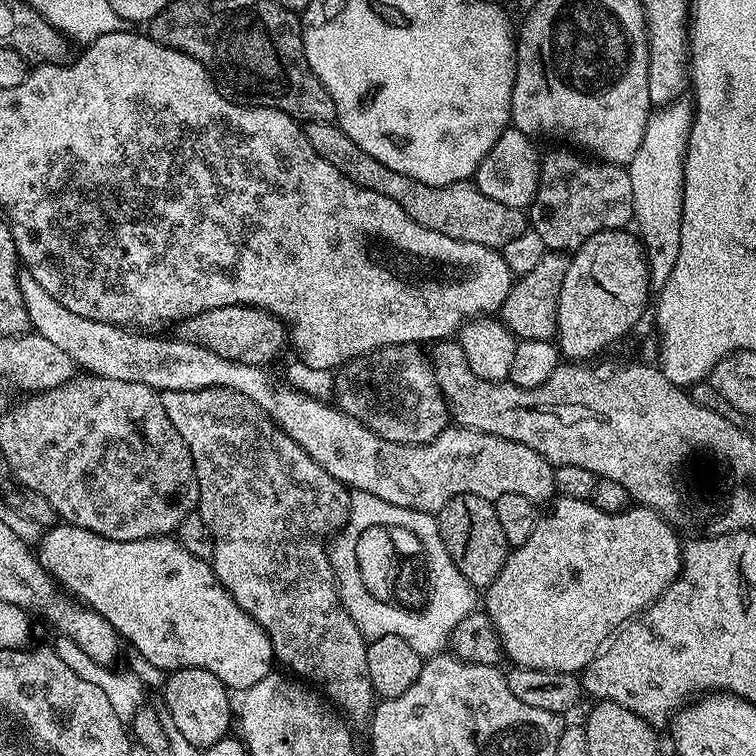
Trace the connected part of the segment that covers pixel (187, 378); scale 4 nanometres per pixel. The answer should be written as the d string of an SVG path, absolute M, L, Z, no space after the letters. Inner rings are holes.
M27 270L21 271L20 273L20 289L22 290L22 302L26 306L26 314L28 315L31 331L41 335L42 338L46 338L49 342L54 342L63 353L70 356L73 365L75 365L77 369L83 370L85 373L93 376L101 376L102 378L118 378L118 382L142 382L146 386L155 388L156 391L161 394L169 392L170 390L202 390L203 388L226 388L244 394L246 398L250 398L250 400L262 409L262 411L267 413L267 415L283 429L285 434L287 434L292 441L302 446L302 448L306 450L306 452L310 454L310 456L314 458L314 460L318 462L331 477L334 477L335 480L339 481L345 487L351 488L353 491L374 494L376 498L381 498L390 505L402 506L403 508L409 508L410 510L430 512L433 514L439 513L440 509L446 506L446 502L450 502L450 498L454 498L458 494L474 494L478 498L486 498L493 502L502 494L522 494L522 498L530 498L532 503L537 506L543 505L543 500L545 500L545 502L551 501L553 497L557 495L556 468L549 464L546 457L542 454L538 454L538 450L530 450L530 446L522 446L522 442L510 442L510 438L498 438L494 434L486 434L485 432L470 430L469 428L462 428L459 426L449 426L445 428L442 434L438 434L436 440L431 440L428 444L402 444L390 442L388 439L384 439L380 435L374 434L368 427L358 422L353 416L346 415L339 408L334 407L325 401L314 400L286 386L281 386L282 388L272 386L271 380L265 374L267 371L261 365L230 362L229 359L221 358L218 354L214 354L210 350L206 350L197 344L191 344L190 341L183 338L167 340L164 336L143 336L143 334L140 333L143 331L140 330L129 330L127 327L118 324L107 324L101 320L82 318L82 314L74 314L70 310L66 310L66 306L62 306L62 302L50 298L50 294L46 294L46 290L42 290L42 286L38 286L38 282L34 282L34 278Z

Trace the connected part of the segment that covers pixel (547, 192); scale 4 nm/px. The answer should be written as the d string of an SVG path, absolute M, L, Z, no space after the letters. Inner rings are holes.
M572 150L560 151L564 152L552 152L541 159L538 190L526 212L531 231L536 232L538 238L542 238L545 249L571 253L581 248L586 238L590 238L595 232L605 232L607 228L627 229L634 220L630 174L627 167L619 164L605 164L595 158L585 158Z

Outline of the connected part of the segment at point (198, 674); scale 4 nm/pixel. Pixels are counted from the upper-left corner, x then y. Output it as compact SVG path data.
M180 668L171 673L162 687L162 699L178 726L179 733L201 750L214 746L214 742L229 735L228 727L234 724L234 704L228 701L229 689L210 670Z

